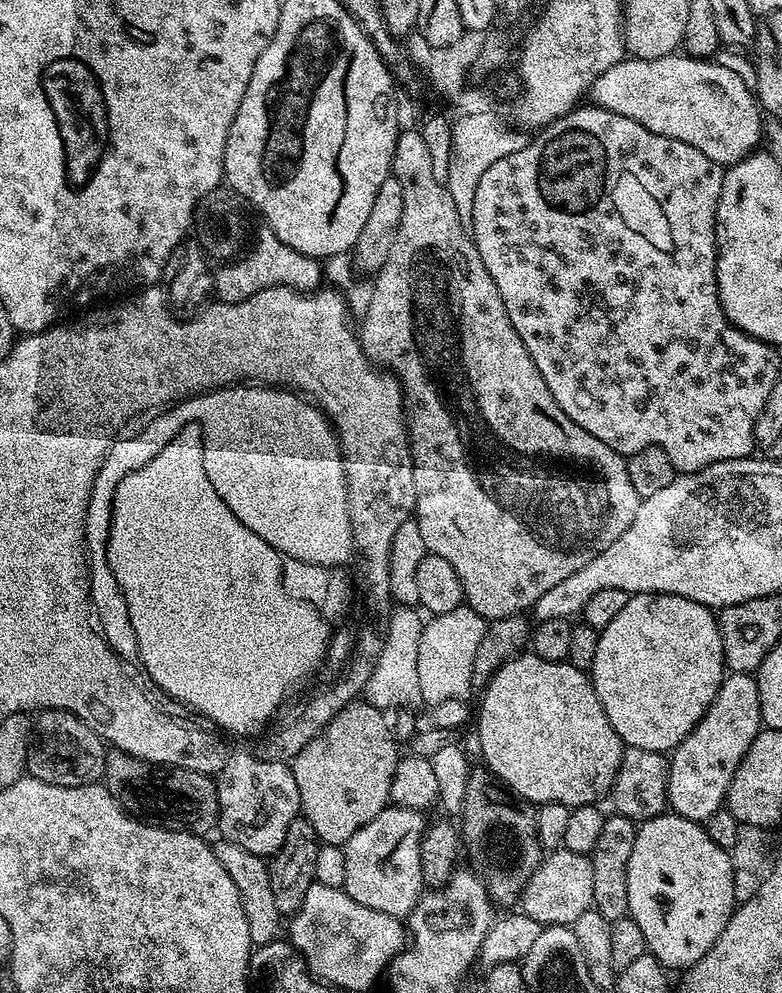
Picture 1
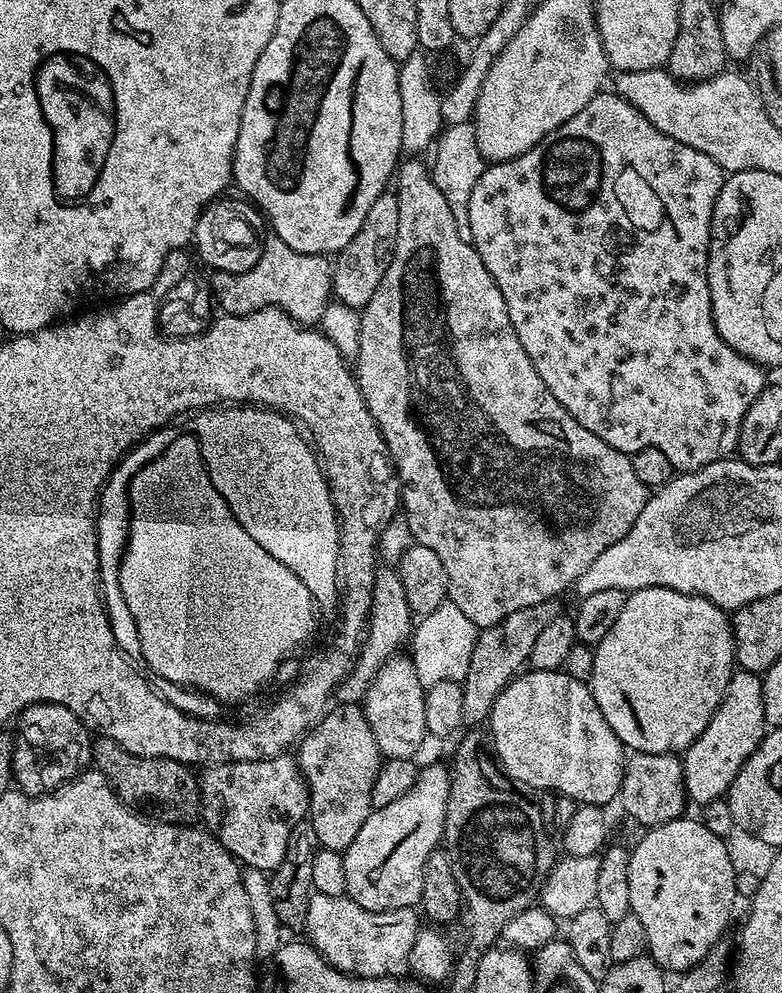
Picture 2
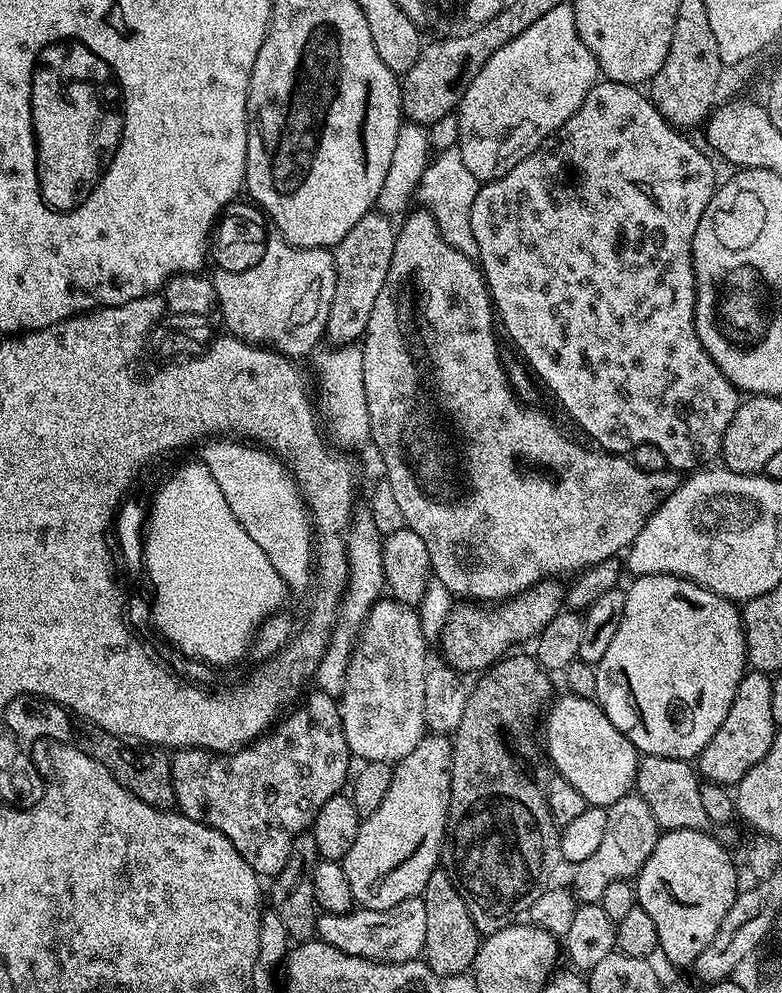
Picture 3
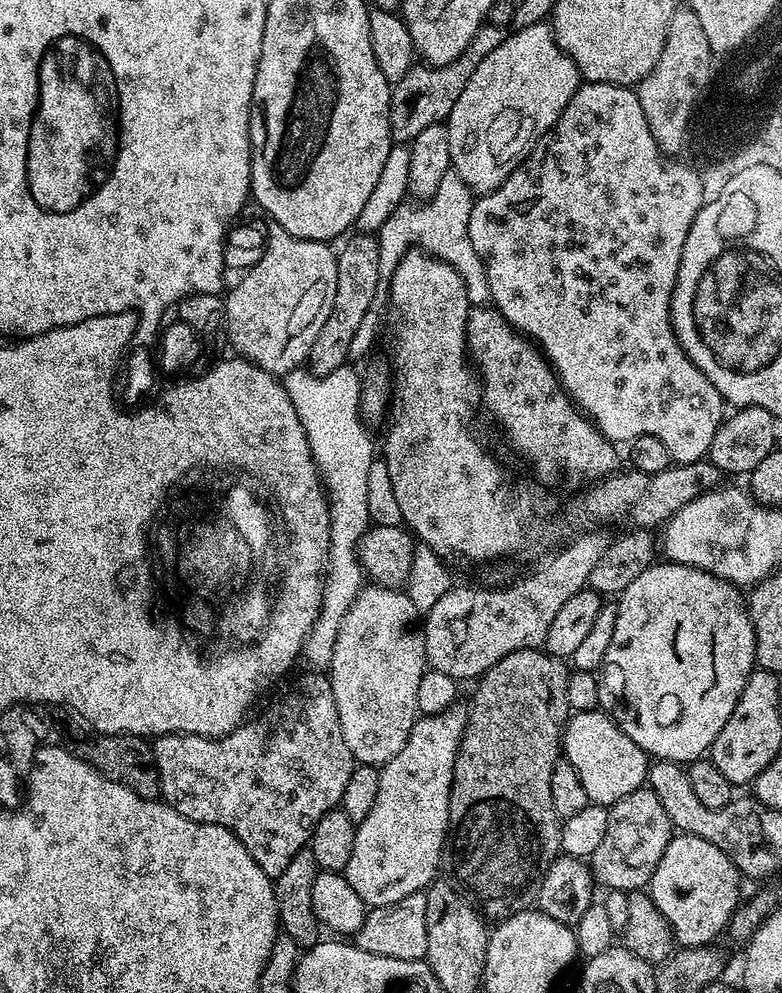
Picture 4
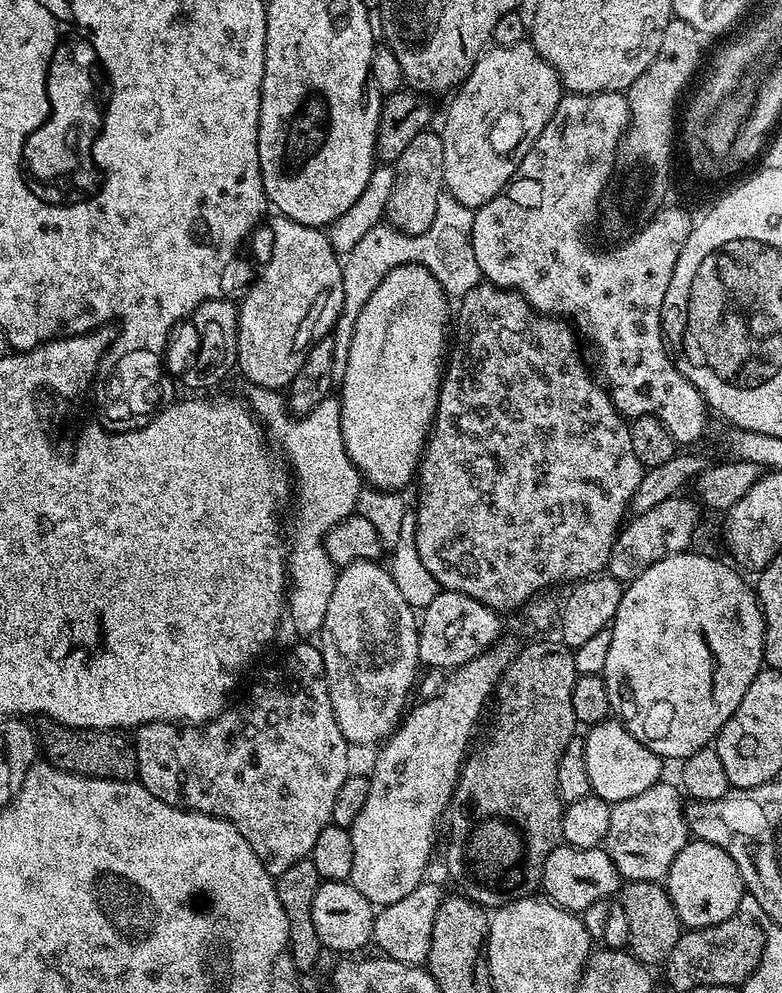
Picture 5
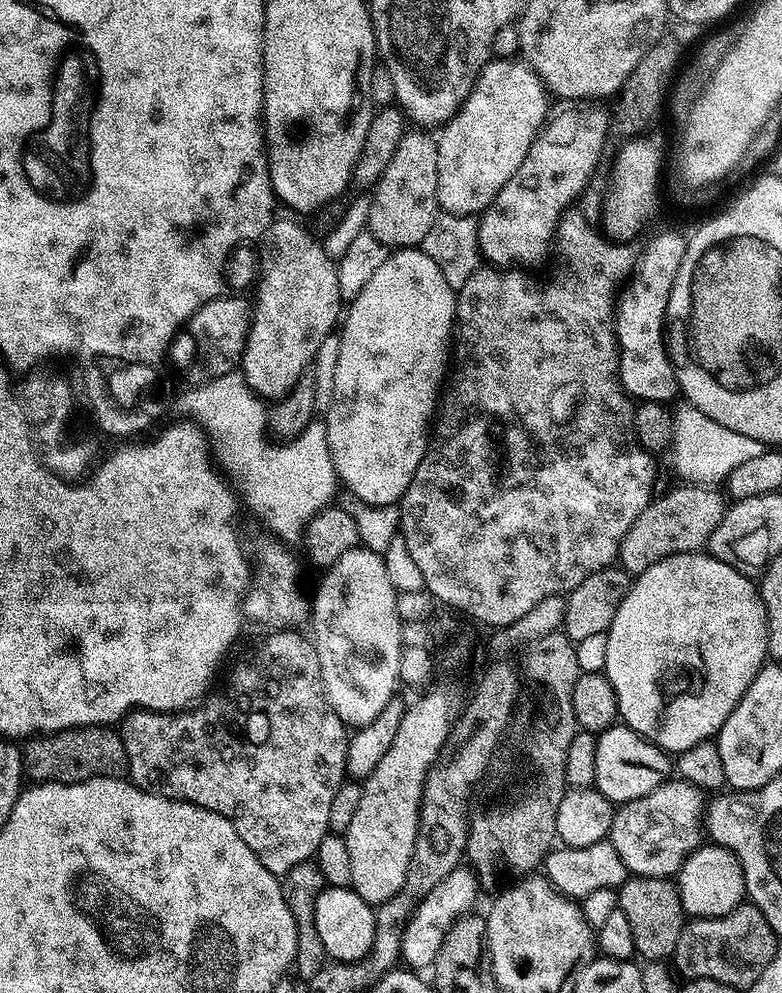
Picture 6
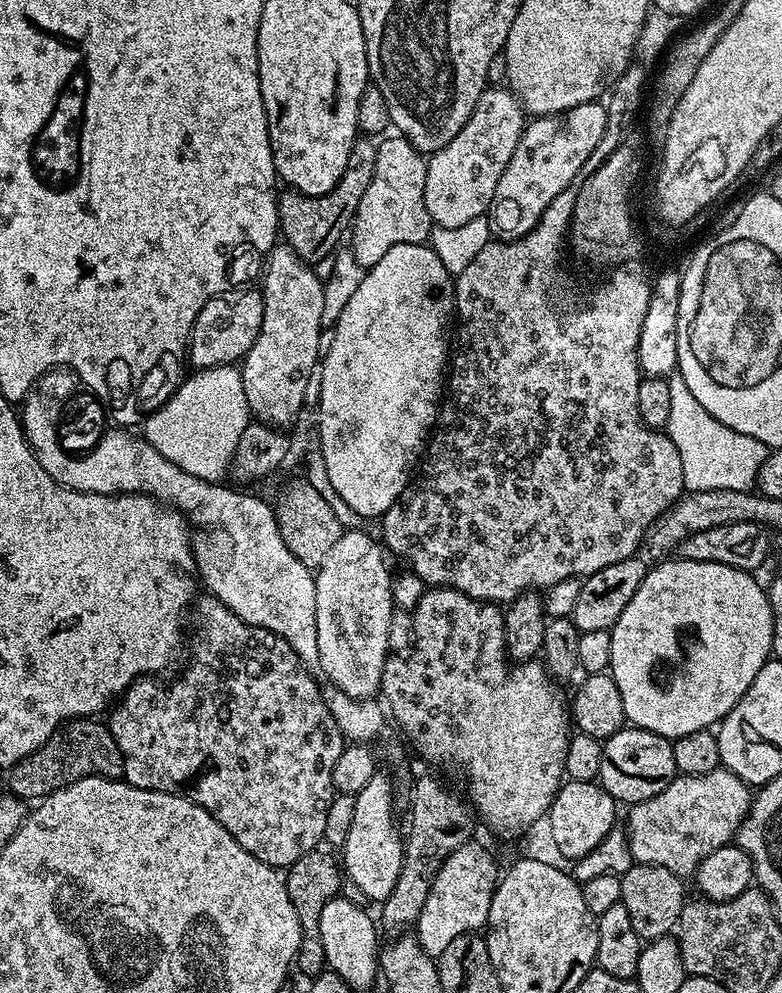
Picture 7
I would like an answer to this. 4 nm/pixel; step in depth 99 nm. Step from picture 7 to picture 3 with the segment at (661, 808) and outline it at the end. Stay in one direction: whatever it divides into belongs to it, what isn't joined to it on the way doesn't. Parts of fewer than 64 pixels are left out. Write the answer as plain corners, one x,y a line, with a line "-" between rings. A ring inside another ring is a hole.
635,794
623,796
607,809
606,831
598,850
594,850
594,854
590,854
586,862
577,864
571,869
570,888
580,904
598,904
610,882
631,881
636,877
642,870
646,858
654,854
654,846
662,831
654,814
650,814
650,806
646,806
646,802
640,796

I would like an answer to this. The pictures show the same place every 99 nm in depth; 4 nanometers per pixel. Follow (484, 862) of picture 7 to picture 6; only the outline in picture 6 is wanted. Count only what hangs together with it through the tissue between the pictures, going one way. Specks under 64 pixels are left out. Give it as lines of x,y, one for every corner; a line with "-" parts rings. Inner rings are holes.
461,866
446,874
446,878
442,878
442,882
438,882
438,886
434,886
434,890
430,890
430,894
426,894
426,898
416,905
402,938
403,963
412,970
424,970
435,964
446,934
461,916
469,915
475,909
472,907
476,904
476,895
481,895
481,892
480,881
471,867

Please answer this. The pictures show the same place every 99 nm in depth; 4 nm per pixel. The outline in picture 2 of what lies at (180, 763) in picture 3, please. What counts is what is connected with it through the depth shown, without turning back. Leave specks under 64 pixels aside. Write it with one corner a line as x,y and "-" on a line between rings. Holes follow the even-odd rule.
291,755
275,756
269,760
234,760
214,764
203,769
200,781
200,816
207,831
215,836
218,843
241,865
273,873
286,858
286,846
290,834
298,822
308,815
308,786
299,763

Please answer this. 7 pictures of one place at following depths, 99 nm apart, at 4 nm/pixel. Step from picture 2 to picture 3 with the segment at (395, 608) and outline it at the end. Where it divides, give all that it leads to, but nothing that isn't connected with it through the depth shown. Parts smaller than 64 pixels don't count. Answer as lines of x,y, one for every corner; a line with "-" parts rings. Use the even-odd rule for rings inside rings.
366,506
357,507
352,513
352,522
348,530
348,587
344,589
344,596
340,599
340,612
332,628
332,637
328,639
328,645
318,662
314,677
315,687
328,696
339,698
344,693
346,670
352,652
356,649
364,619
385,591
382,570
383,545
382,533
378,530
378,526
374,526
371,510

